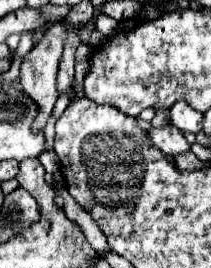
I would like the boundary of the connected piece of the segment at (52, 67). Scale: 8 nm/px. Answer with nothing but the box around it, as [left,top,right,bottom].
[20,22,66,134]

